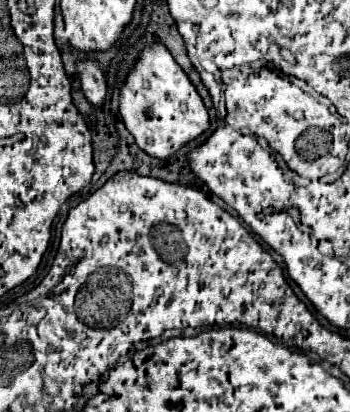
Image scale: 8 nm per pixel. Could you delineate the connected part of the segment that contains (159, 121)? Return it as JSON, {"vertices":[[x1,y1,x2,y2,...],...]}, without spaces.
{"vertices":[[151,42,139,52,119,90,119,112,137,146,159,160,173,156,175,150,209,128,209,114,201,96,161,42]]}

